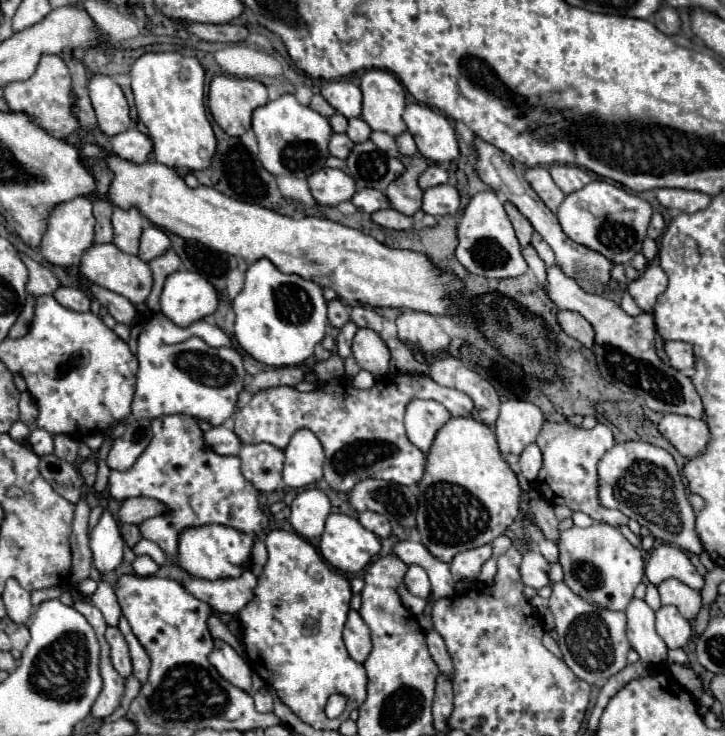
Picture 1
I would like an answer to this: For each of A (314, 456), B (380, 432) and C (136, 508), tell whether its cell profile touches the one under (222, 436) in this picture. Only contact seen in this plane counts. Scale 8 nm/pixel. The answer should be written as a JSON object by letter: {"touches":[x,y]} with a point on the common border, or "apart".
{"A":"apart","B":{"touches":[237,435]},"C":"apart"}

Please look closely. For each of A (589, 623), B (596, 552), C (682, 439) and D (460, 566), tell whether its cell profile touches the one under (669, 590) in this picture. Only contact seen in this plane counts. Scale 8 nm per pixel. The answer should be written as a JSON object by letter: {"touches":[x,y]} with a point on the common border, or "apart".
{"A":"apart","B":"apart","C":"apart","D":"apart"}

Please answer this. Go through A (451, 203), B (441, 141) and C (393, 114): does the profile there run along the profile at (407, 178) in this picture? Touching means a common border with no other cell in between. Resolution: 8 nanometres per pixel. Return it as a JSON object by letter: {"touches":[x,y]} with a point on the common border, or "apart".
{"A":{"touches":[421,199]},"B":{"touches":[425,158]},"C":"apart"}

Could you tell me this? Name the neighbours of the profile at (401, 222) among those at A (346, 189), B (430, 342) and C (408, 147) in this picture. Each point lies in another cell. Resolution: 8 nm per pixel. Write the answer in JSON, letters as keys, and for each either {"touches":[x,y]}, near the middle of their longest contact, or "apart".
{"A":"apart","B":"apart","C":"apart"}

